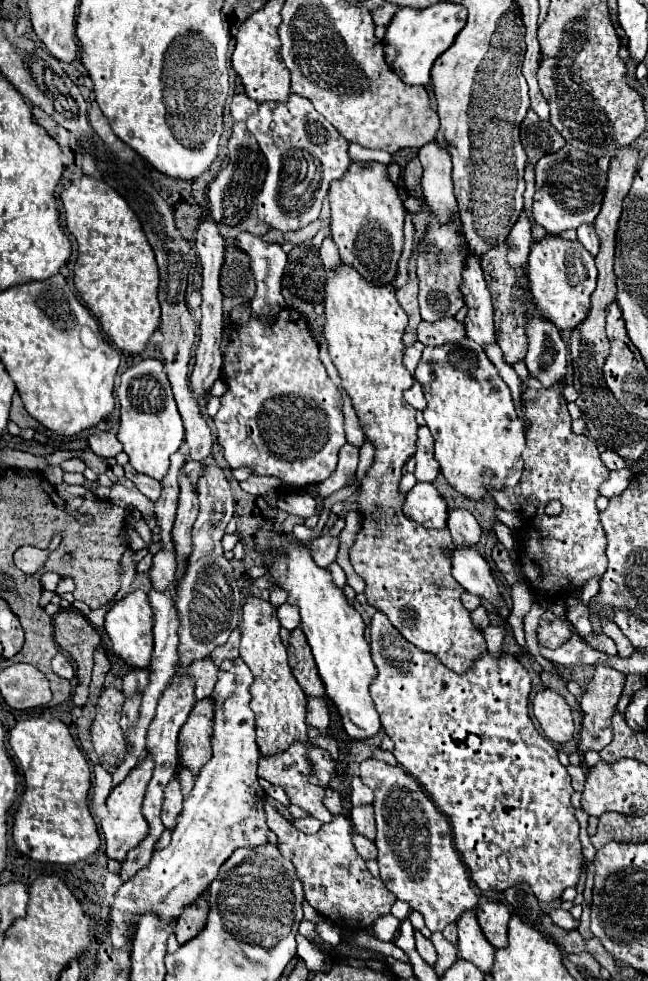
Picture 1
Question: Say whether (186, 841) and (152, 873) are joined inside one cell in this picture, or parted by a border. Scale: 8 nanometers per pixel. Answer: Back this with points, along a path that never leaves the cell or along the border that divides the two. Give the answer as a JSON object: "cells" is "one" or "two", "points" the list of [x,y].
{"cells":"one","points":[[183,849],[165,864]]}

